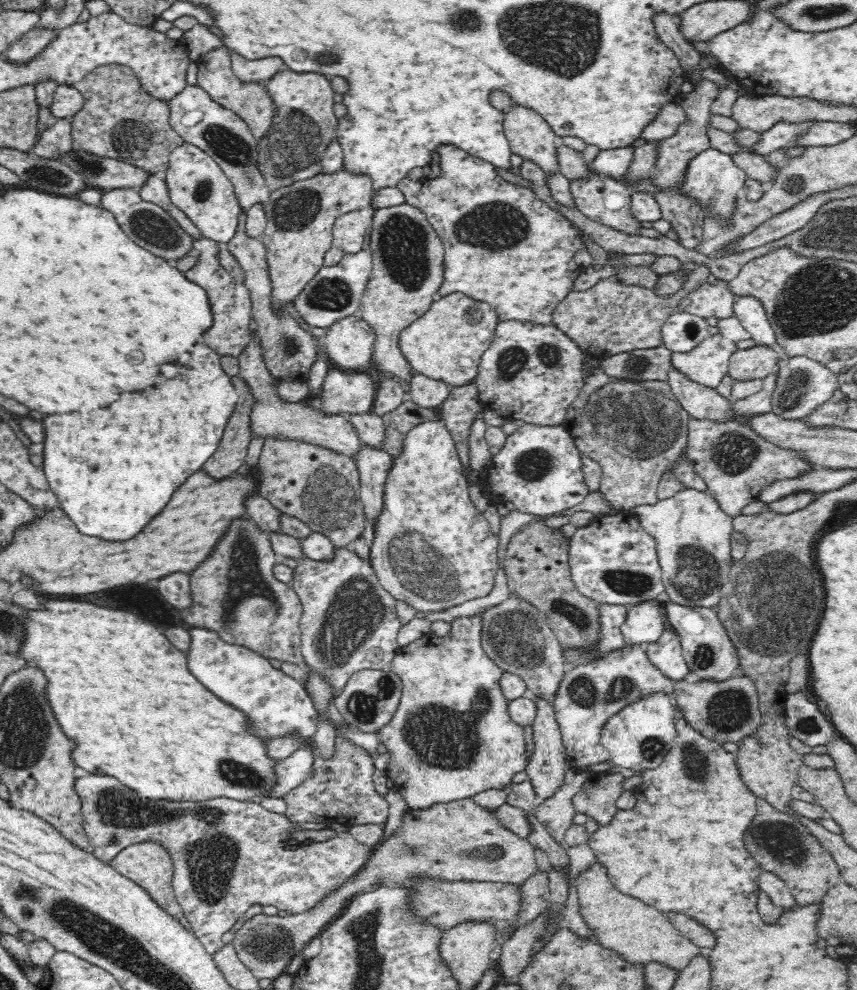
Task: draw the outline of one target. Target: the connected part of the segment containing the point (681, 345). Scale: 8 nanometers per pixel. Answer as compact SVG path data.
M672 312L661 326L663 346L673 353L690 352L712 336L709 327L705 318Z

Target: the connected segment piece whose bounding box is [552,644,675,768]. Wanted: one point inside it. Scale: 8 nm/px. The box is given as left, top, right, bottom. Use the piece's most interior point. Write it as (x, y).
(588, 695)

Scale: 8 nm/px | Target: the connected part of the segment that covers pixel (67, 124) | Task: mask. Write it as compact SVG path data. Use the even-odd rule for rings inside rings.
M60 118L42 132L32 152L44 158L54 159L70 152L75 145L71 136L71 119Z

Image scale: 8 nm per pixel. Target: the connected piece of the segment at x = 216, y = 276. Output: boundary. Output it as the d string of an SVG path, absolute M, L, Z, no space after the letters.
M202 237L196 239L192 244L198 251L196 264L184 272L184 277L194 284L200 285L208 295L210 313L212 313L212 326L204 330L204 342L214 348L220 356L232 356L238 358L247 344L252 340L253 314L251 313L251 294L244 282L238 282L219 261L219 243Z

